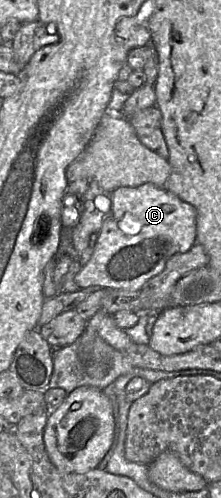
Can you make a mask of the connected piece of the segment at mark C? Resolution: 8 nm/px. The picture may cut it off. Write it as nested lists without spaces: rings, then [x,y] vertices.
[[[153,183],[119,187],[111,192],[111,210],[103,221],[93,254],[76,275],[75,283],[80,289],[100,287],[140,291],[149,279],[164,269],[170,257],[188,251],[196,243],[196,235],[196,209],[167,188]]]

